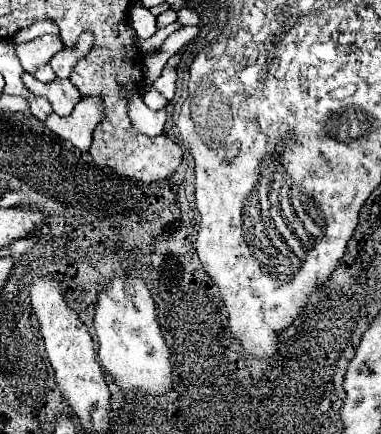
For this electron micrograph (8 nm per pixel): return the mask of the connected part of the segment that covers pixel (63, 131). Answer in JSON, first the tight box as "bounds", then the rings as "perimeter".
{"bounds":[51,97,105,151],"perimeter":[[[83,97],[69,117],[51,113],[51,131],[65,141],[71,141],[77,149],[85,151],[91,145],[91,135],[105,115],[101,97]]]}

